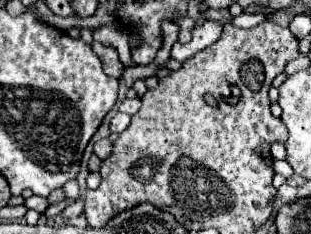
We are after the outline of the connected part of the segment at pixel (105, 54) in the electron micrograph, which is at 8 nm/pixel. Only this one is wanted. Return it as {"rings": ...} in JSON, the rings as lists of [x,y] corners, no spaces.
{"rings":[[[93,43],[91,45],[93,47],[93,51],[99,55],[99,59],[101,59],[101,63],[103,63],[103,71],[107,73],[107,75],[115,75],[117,79],[123,75],[123,65],[121,65],[121,61],[119,61],[119,55],[117,55],[117,51],[113,49],[113,47],[105,47],[105,45],[101,45],[101,43]]]}

